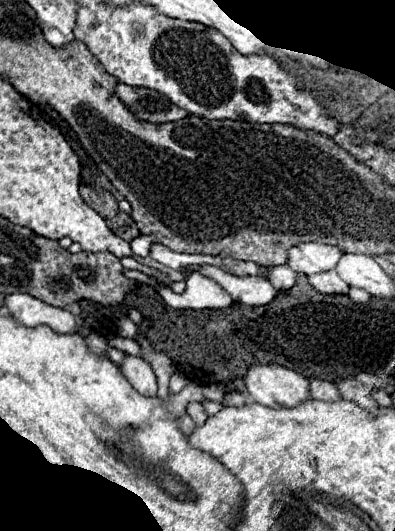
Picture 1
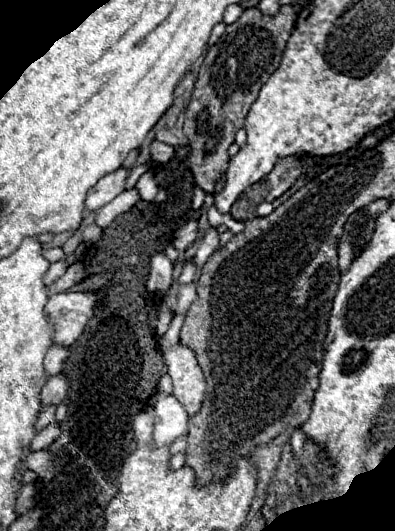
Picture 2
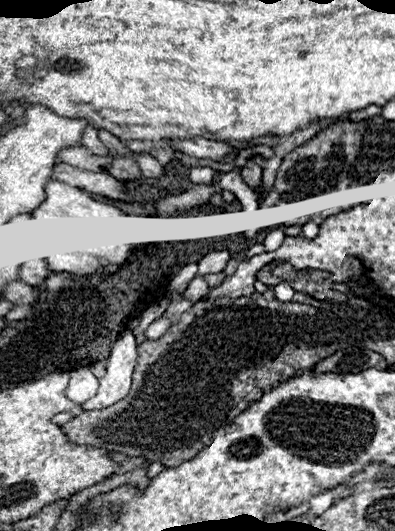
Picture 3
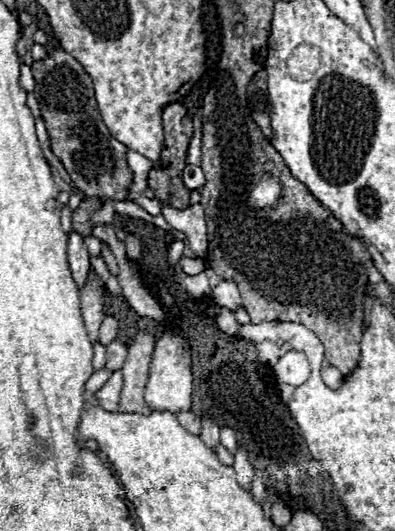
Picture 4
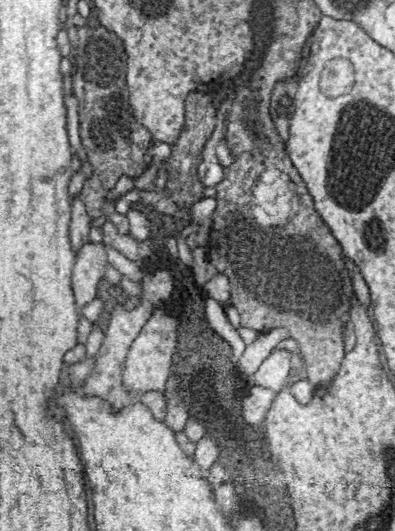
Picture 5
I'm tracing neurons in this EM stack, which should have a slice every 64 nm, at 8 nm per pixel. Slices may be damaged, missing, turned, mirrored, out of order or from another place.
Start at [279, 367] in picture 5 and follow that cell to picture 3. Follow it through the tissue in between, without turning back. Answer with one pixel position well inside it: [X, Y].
[81, 386]

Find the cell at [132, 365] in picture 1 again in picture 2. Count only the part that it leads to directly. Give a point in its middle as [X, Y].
[108, 188]

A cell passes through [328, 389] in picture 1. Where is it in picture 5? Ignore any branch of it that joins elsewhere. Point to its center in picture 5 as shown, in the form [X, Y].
[155, 402]

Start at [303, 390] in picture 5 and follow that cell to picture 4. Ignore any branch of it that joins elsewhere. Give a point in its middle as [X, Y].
[331, 376]

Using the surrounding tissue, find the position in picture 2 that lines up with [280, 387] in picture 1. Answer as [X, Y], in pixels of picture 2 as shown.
[60, 324]

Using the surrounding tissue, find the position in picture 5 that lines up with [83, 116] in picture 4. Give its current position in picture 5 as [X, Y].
[110, 93]

